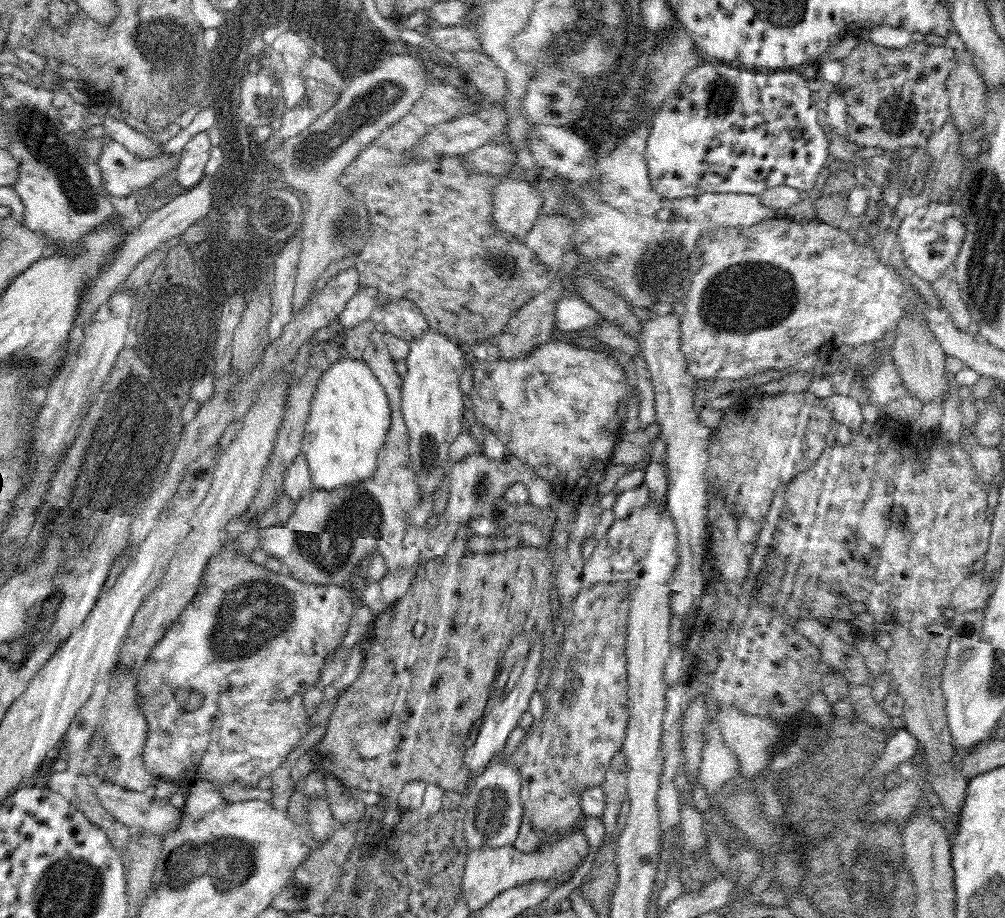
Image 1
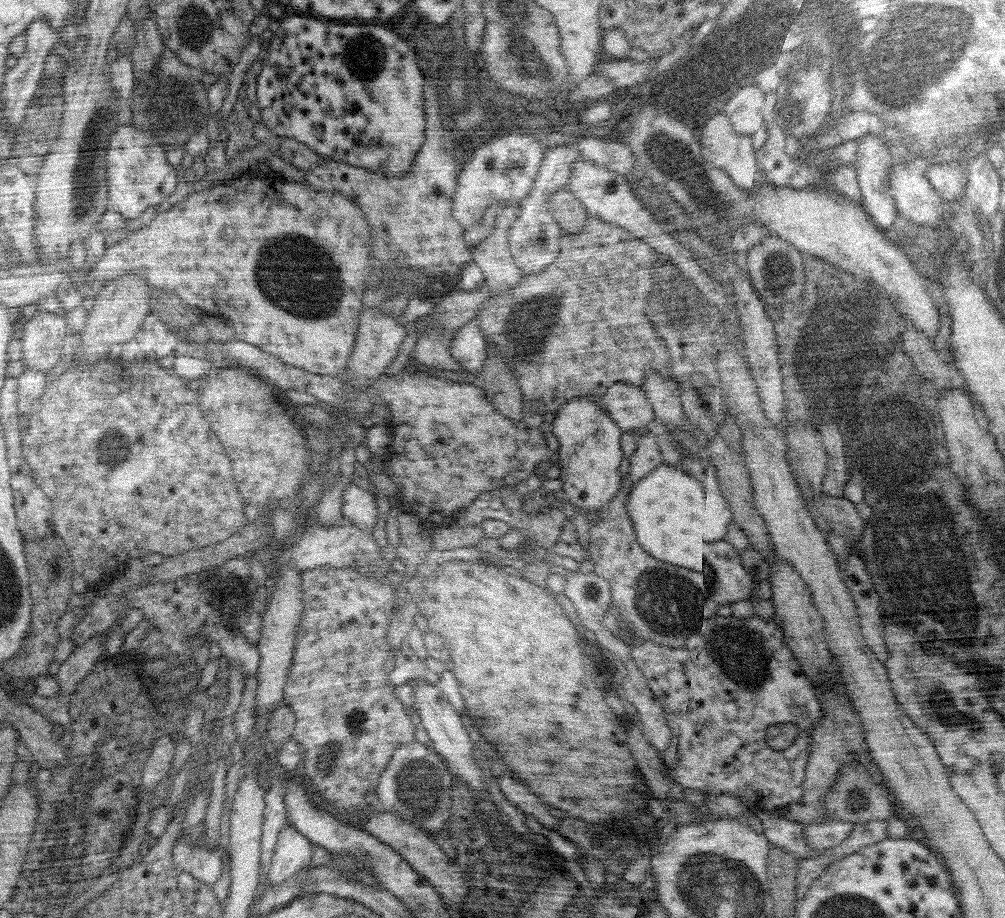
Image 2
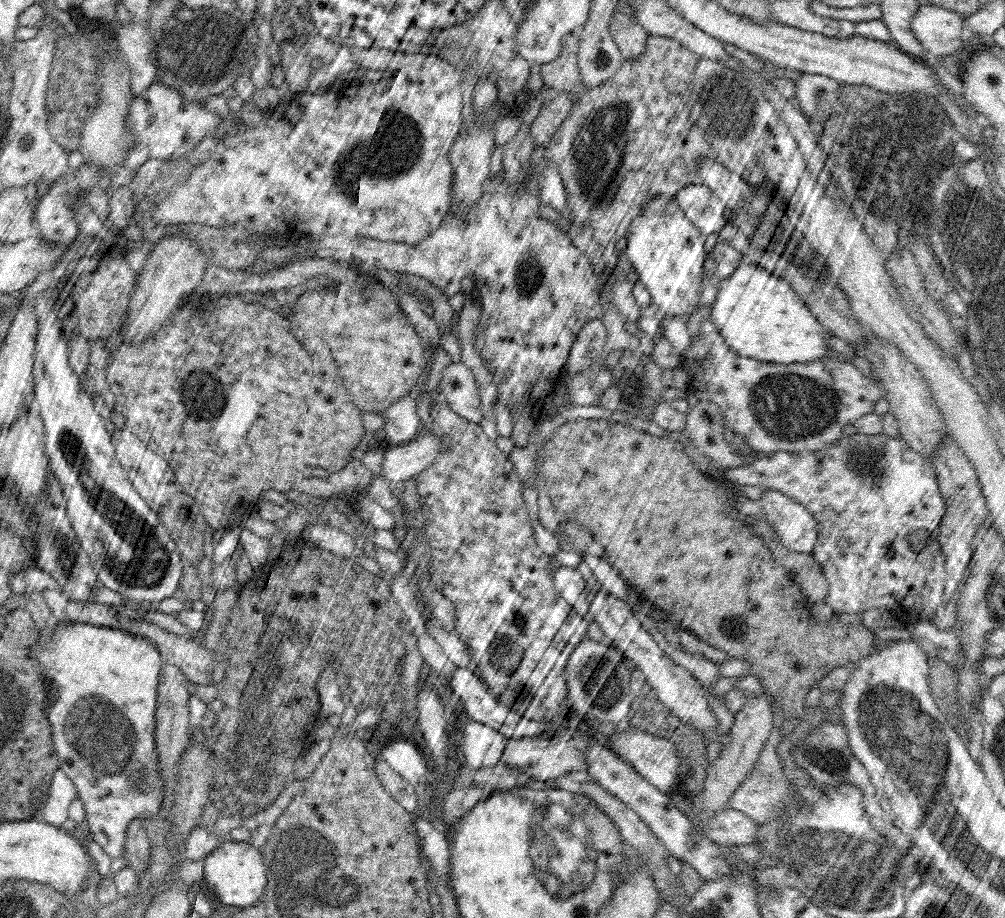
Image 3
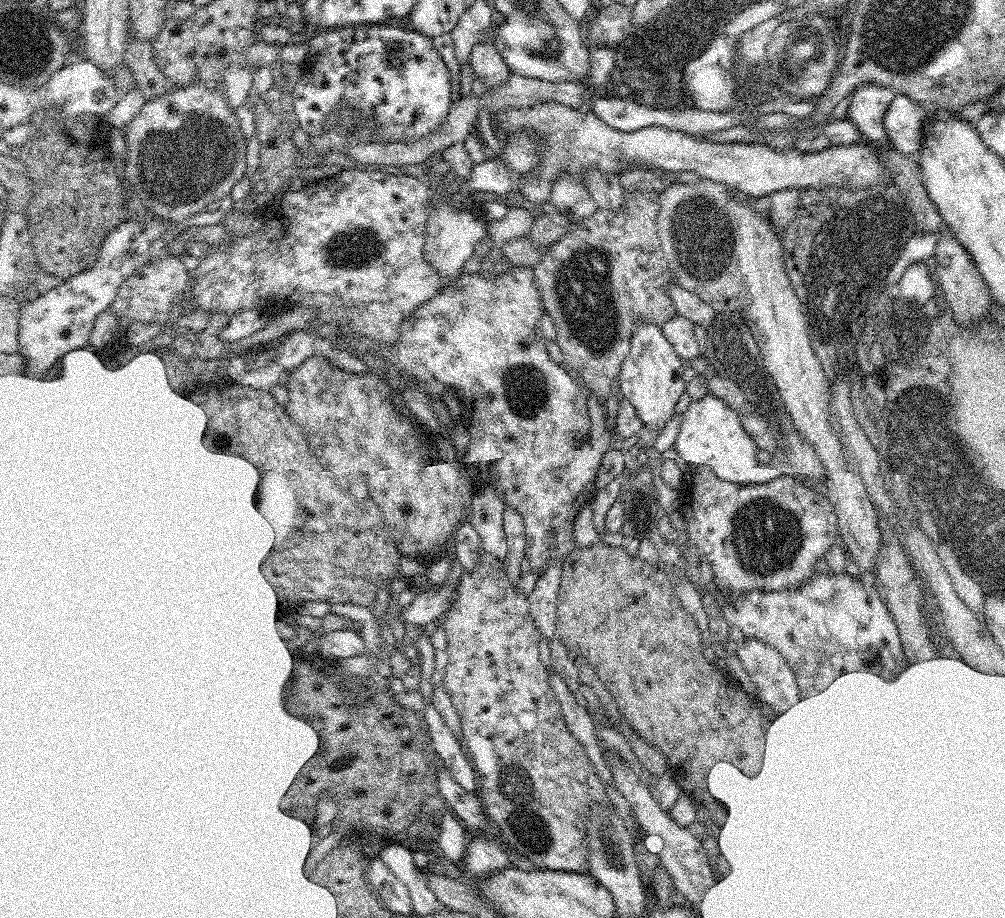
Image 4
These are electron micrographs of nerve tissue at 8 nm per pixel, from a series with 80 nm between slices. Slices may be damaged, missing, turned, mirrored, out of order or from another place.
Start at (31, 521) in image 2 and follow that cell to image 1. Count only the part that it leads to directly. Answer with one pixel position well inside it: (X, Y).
(972, 595)

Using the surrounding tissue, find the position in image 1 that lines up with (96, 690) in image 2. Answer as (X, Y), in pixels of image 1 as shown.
(855, 739)

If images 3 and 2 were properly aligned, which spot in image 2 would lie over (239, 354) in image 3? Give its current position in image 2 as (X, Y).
(155, 414)

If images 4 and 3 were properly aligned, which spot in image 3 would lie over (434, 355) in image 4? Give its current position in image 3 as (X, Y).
(451, 257)

